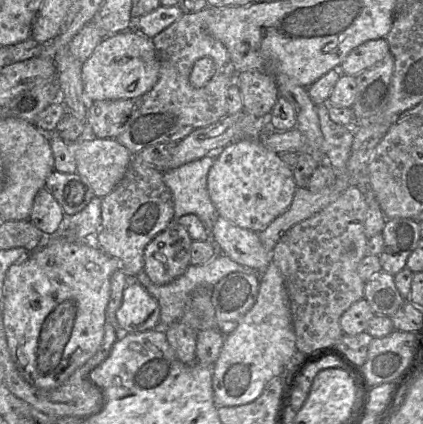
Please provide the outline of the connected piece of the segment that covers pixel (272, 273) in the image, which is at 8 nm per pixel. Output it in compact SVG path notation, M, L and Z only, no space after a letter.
M272 261L258 275L260 283L255 303L237 327L225 335L218 359L212 367L216 408L245 405L257 399L274 377L281 377L297 351L289 297L279 268Z

